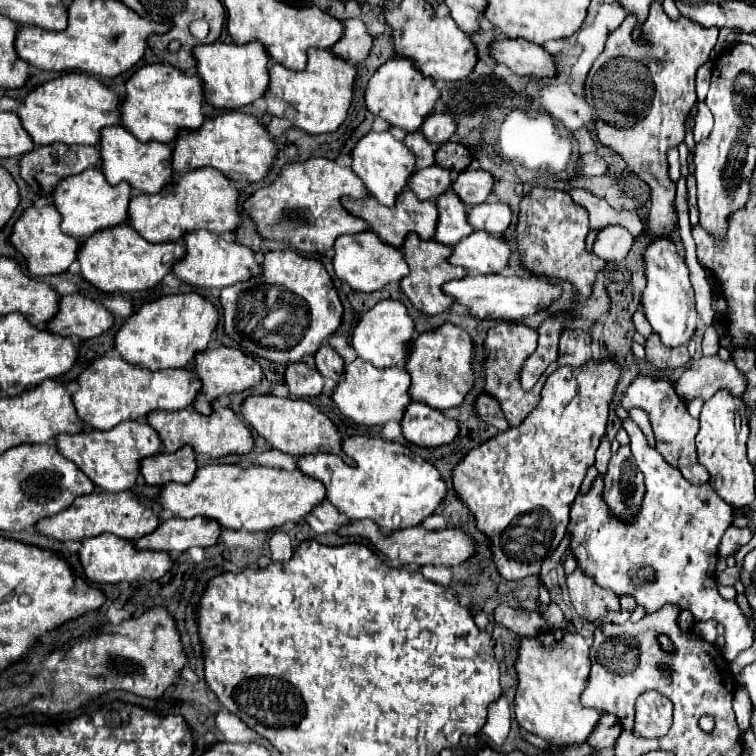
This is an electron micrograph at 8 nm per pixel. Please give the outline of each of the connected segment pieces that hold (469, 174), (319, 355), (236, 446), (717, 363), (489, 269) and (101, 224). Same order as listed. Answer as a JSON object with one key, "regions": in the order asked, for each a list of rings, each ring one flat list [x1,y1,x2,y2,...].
{"regions":[[[481,169,461,171,451,185,451,189,459,195,459,199,467,207,483,203,487,199,487,195,491,193,491,187,493,187,493,177]],[[323,343,317,353,315,353,315,365,317,365,317,371,323,375,323,377,329,377,333,381,339,381,341,373,343,373,343,359,335,353,335,349,331,349,327,343]],[[213,401,213,413,211,415,199,415,193,409,181,409,181,411,151,411,147,415,147,423,157,431,163,451,171,453,177,451,183,445,191,445,195,453,205,453,209,457,223,457,229,453,249,453,253,449,253,437,245,423,229,409,219,405,219,401]],[[717,355,693,361,675,381,675,391,679,397,683,397,685,403,697,397,707,401,721,389,727,389,733,397,741,397,743,375,735,369,733,361,725,363]],[[473,231,453,247,453,253,447,261,463,267,469,275,479,275,503,271,509,255,509,243,503,237,493,237,487,231]],[[87,169,75,177,65,177,59,181,55,191,51,193,53,205,61,215,61,231,71,237,89,237,99,229,107,229,111,225,119,225,127,221,127,205,131,199,131,187,127,183,109,185,101,173,101,169]]]}

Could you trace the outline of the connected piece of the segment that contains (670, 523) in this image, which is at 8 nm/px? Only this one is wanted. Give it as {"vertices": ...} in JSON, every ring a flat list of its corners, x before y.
{"vertices":[[625,419,623,429,629,433,631,449,637,459,637,465,641,473,645,475,645,497,639,509,639,515,635,521,619,521,615,517,607,503,603,501,603,481,605,475,597,475,597,479,591,483,591,489,587,493,579,493,577,499,571,505,571,519,567,525,567,535,571,535,569,553,575,557,577,567,595,579,595,583,601,589,611,589,617,597,621,595,633,595,637,605,645,609,645,615,655,613,663,605,675,605,679,609,687,609,693,613,695,623,715,619,725,627,725,641,727,647,731,647,731,655,725,655,727,661,733,661,737,653,747,649,753,643,753,631,747,627,747,619,739,607,737,601,725,601,715,585,715,567,717,567,717,549,721,543,723,533,733,523,733,509,715,497,711,493,711,487,707,483,693,485,689,483,679,469,671,467,655,447,651,447,643,435,643,431,635,425,635,421]]}

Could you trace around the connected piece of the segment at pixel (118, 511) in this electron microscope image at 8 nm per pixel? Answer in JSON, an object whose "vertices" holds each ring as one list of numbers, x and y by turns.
{"vertices":[[95,491,83,497,77,497,71,507,67,507,63,513,57,513,55,517,47,517,35,525,39,535,45,535,49,539,57,541,83,541,89,537,97,537,101,533,113,533,121,539,135,541,139,537,145,537,153,533,159,525,159,517,151,507,141,505,137,499,133,499,129,493,109,493,109,491]]}

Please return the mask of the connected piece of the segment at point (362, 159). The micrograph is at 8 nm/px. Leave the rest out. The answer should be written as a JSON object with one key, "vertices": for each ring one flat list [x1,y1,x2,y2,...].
{"vertices":[[369,131,367,135,363,135,357,141,355,149,351,151,351,159,353,159,351,169,361,177,369,195,387,207,395,205,395,197,407,187,409,177,415,171,415,161,411,151,407,151,407,147,401,141,393,139,387,131,385,133]]}

